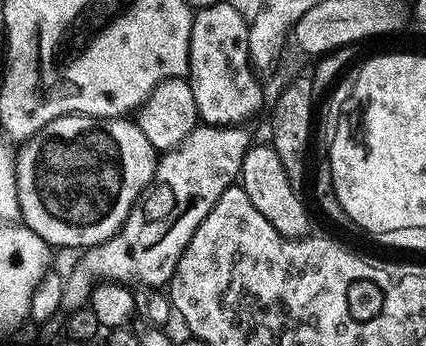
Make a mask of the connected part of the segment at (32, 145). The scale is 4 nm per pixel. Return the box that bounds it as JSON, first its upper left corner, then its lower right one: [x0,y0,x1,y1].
[16,116,158,250]

